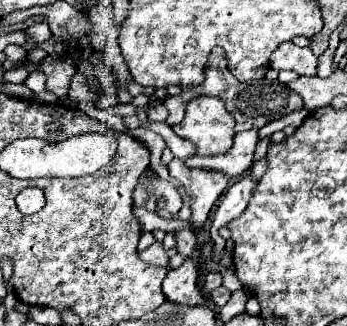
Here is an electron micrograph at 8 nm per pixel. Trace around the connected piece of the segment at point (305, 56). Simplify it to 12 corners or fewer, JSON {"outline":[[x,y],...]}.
{"outline":[[286,42],[270,57],[276,71],[316,75],[318,57],[310,47]]}

